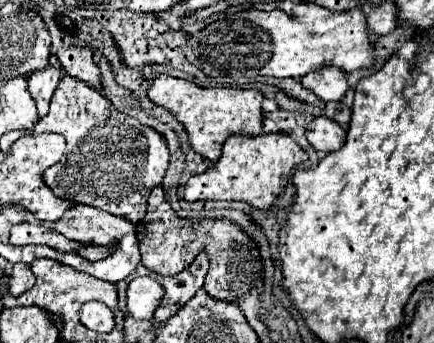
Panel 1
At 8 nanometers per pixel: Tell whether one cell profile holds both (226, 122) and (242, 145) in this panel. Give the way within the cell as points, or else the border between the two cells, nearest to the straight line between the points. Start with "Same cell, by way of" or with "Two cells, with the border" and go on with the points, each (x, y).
Two cells, with the border (212, 163), (219, 160), (225, 140), (233, 134), (246, 134), (249, 136), (262, 134)

